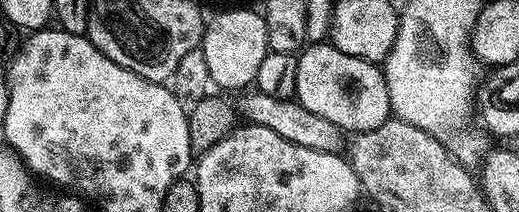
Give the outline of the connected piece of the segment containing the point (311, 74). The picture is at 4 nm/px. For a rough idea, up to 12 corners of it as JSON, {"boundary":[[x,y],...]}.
{"boundary":[[298,54],[295,97],[351,135],[392,116],[376,62]]}

